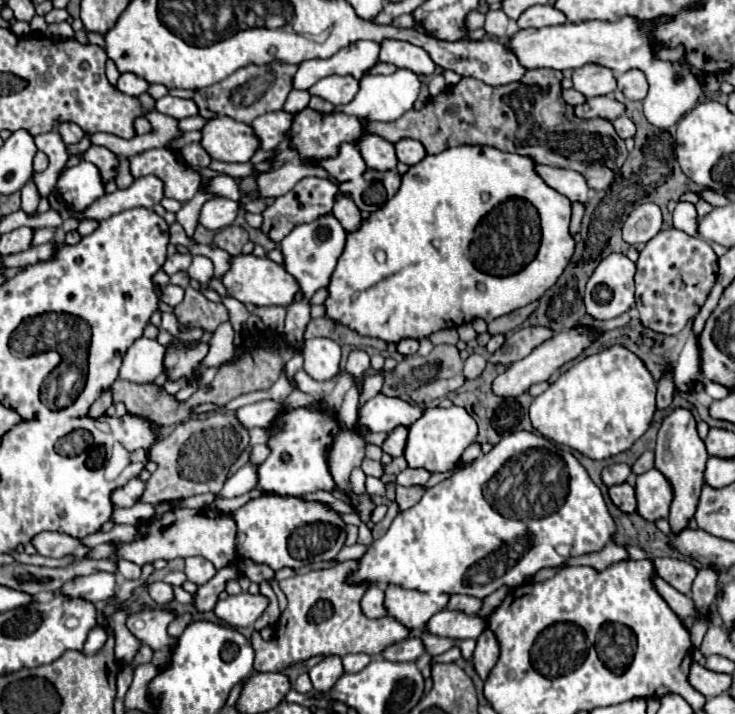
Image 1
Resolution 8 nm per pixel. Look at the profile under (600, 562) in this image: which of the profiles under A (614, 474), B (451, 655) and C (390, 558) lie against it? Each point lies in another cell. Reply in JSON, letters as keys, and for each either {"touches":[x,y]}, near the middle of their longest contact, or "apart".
{"A":"apart","B":"apart","C":{"touches":[598,550]}}

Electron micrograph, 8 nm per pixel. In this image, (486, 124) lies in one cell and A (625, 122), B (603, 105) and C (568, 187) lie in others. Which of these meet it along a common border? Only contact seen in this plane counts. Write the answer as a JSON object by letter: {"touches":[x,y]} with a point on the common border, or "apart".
{"A":{"touches":[617,132]},"B":{"touches":[590,118]},"C":{"touches":[567,168]}}

